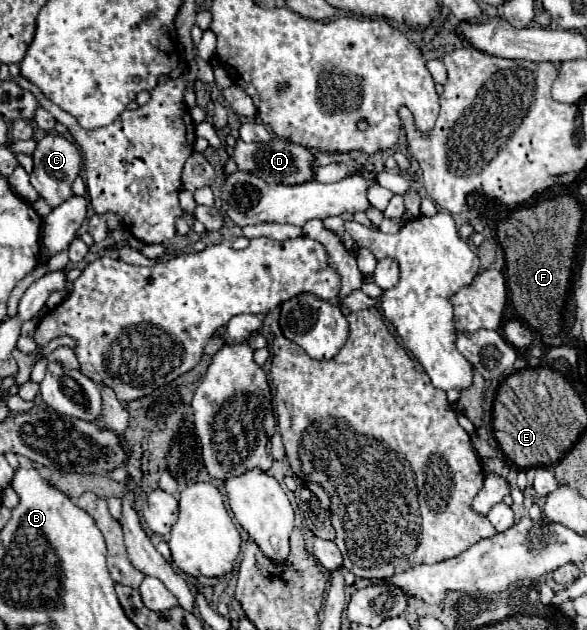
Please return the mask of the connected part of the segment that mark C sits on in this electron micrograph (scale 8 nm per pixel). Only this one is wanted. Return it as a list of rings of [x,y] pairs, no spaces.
[[[47,133],[33,151],[33,173],[31,173],[31,185],[37,189],[37,193],[51,205],[57,207],[69,197],[73,197],[73,181],[81,171],[81,153],[73,141],[59,133]]]

